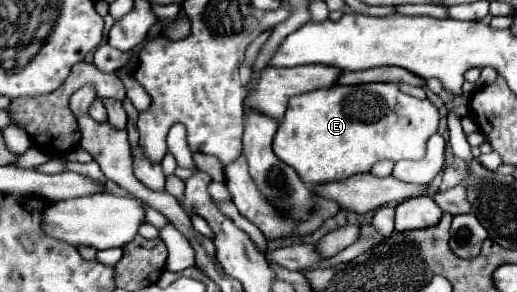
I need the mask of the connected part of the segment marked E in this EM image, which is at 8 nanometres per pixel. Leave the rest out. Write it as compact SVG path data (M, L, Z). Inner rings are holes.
M391 83L333 85L297 95L279 123L272 148L275 155L293 167L307 185L347 179L357 173L369 173L377 161L417 161L425 157L425 141L437 133L439 111L429 99L409 97ZM317 147L383 147L383 151L323 151Z

